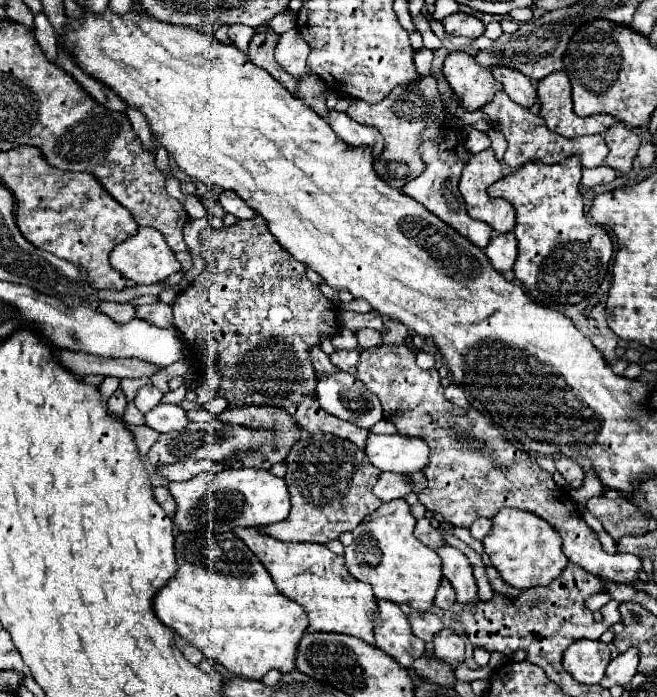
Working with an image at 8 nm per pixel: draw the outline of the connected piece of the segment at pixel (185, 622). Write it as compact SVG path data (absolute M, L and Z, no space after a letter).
M181 533L175 541L179 571L173 581L169 581L153 599L153 609L159 621L179 633L183 639L193 643L205 653L213 663L223 665L227 671L241 675L245 679L261 681L271 669L289 673L295 669L295 653L299 639L309 627L307 613L303 607L285 595L281 595L255 553L239 537L221 537L221 535L195 535Z

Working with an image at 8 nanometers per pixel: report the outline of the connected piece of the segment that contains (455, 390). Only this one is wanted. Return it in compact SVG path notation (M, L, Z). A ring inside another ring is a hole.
M449 385L447 389L445 389L445 395L447 395L447 401L451 401L451 403L455 403L455 405L459 405L459 407L469 407L469 401L465 399L463 391L461 391L457 385Z

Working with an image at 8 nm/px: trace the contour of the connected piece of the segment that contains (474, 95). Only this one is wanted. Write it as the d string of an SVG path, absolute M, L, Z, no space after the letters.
M449 53L443 65L443 75L465 111L483 109L491 103L493 95L503 89L493 79L491 71L479 67L473 55L467 53Z

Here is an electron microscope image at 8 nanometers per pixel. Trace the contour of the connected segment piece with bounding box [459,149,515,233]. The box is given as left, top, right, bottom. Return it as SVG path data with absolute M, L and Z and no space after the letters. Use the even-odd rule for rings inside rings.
M485 149L485 151L479 151L479 153L469 157L469 161L467 161L465 169L463 169L461 181L459 181L459 191L461 191L463 199L465 199L467 213L473 219L489 223L497 233L509 233L515 227L515 209L513 209L513 205L509 201L505 201L505 199L493 199L493 197L487 195L487 187L493 185L495 181L499 181L501 177L503 177L501 163L495 159L491 149Z

